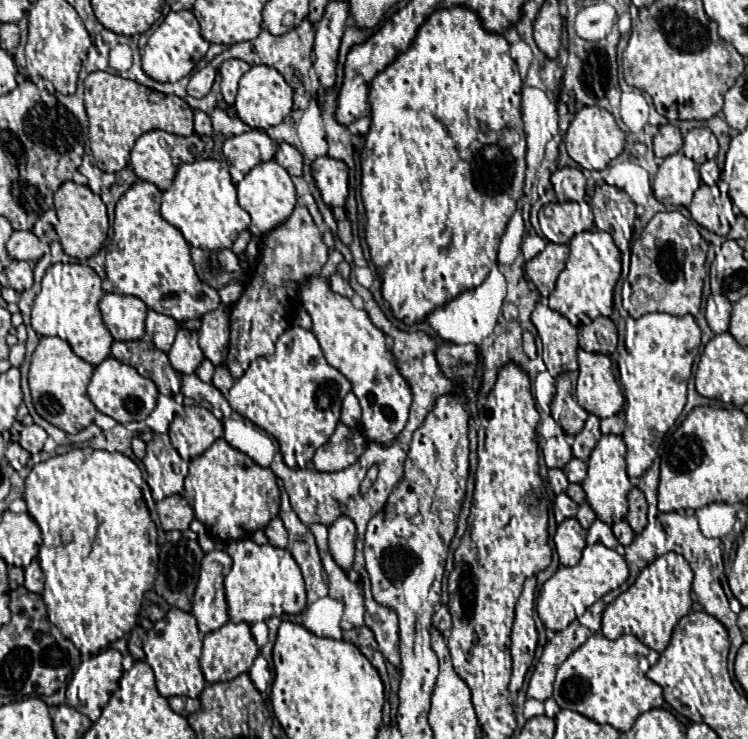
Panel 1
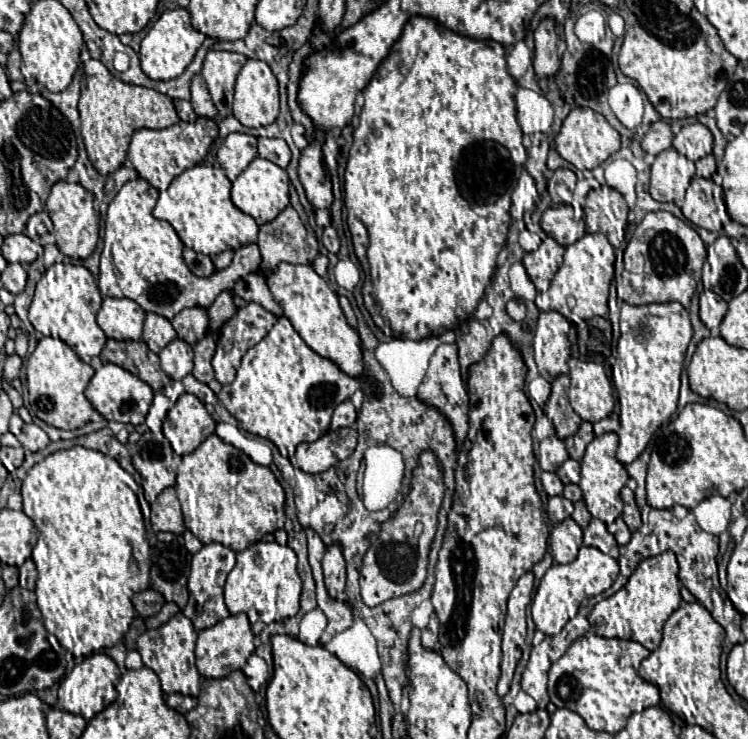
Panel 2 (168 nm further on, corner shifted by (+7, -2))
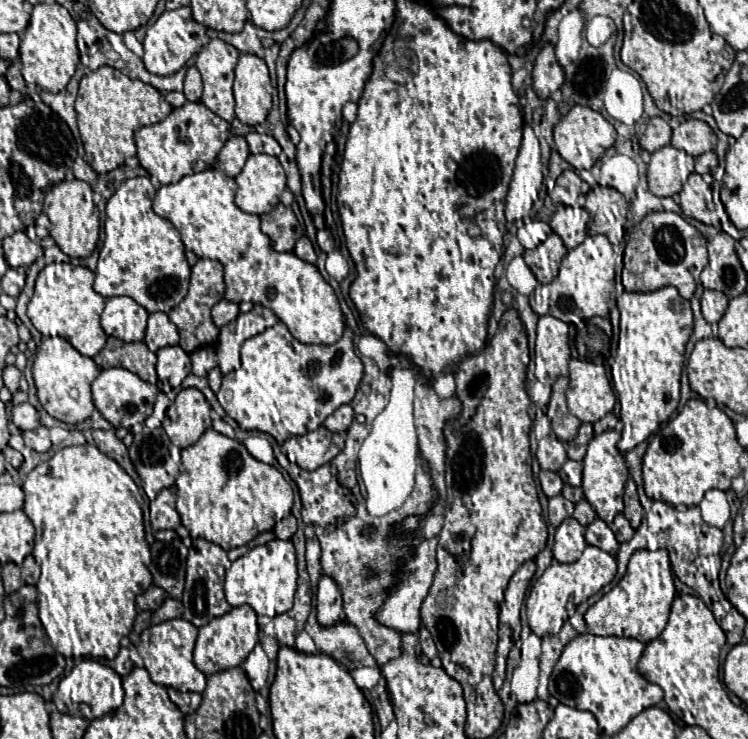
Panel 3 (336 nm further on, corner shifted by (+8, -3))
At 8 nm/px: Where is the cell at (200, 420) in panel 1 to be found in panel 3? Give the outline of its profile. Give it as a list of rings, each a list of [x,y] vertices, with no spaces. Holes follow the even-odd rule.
[[[184,388],[176,396],[174,404],[166,410],[166,418],[162,422],[170,442],[178,448],[196,444],[210,426],[210,404],[196,388]]]

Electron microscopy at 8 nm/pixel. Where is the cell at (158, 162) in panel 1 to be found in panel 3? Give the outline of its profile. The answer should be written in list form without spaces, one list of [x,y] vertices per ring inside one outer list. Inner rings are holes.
[[[186,102],[182,108],[174,108],[172,114],[152,126],[144,126],[134,134],[140,166],[156,178],[162,186],[178,182],[182,176],[202,172],[214,164],[218,152],[230,136],[230,124],[212,114],[202,102]]]

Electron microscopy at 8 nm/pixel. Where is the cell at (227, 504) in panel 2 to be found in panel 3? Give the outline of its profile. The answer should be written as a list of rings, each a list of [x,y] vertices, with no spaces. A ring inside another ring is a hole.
[[[208,428],[202,438],[182,450],[180,476],[176,478],[176,510],[190,536],[232,550],[268,532],[292,510],[292,488],[270,464],[248,454],[242,442]]]

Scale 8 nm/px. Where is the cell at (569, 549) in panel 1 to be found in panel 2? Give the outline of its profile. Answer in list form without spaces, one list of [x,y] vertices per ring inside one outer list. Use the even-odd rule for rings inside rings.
[[[567,517],[551,531],[551,551],[557,563],[571,563],[583,545],[581,527]]]

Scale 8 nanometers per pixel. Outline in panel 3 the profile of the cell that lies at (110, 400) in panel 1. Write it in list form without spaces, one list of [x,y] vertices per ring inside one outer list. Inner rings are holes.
[[[106,368],[92,382],[94,406],[114,428],[118,426],[132,428],[134,424],[142,424],[152,414],[156,394],[158,394],[158,388],[154,384],[140,380],[136,374],[128,372],[126,368]]]

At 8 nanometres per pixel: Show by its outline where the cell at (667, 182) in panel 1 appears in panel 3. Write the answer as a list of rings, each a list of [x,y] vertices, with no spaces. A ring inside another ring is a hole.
[[[664,146],[648,164],[648,188],[654,196],[674,196],[694,172],[694,158],[684,150]]]

